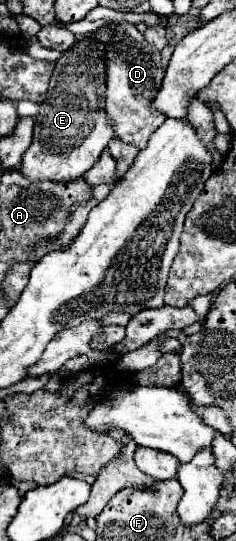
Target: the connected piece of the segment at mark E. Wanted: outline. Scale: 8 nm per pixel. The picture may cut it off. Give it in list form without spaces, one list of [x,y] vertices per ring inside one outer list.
[[[78,41],[74,49],[62,53],[50,79],[46,101],[40,105],[32,145],[24,153],[20,173],[30,181],[70,183],[80,179],[108,147],[114,131],[106,125],[104,111],[104,51],[94,41]]]

